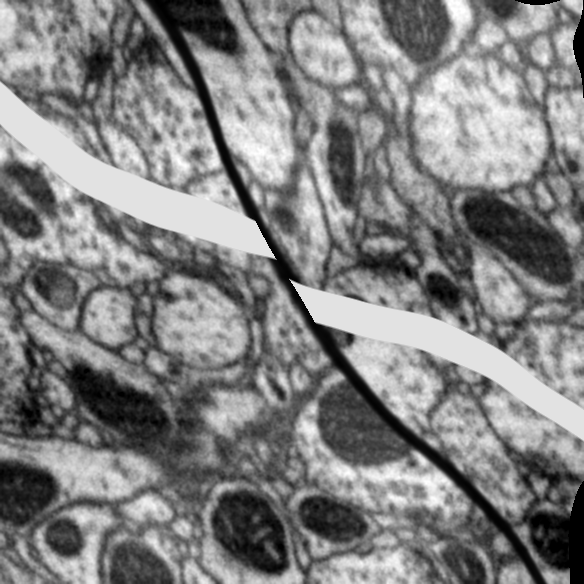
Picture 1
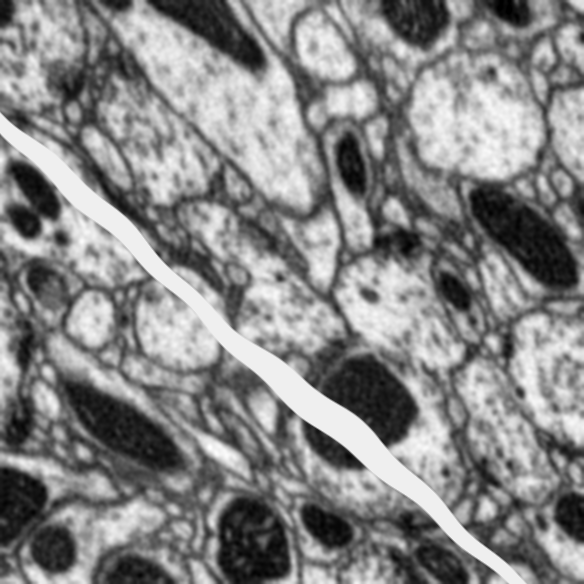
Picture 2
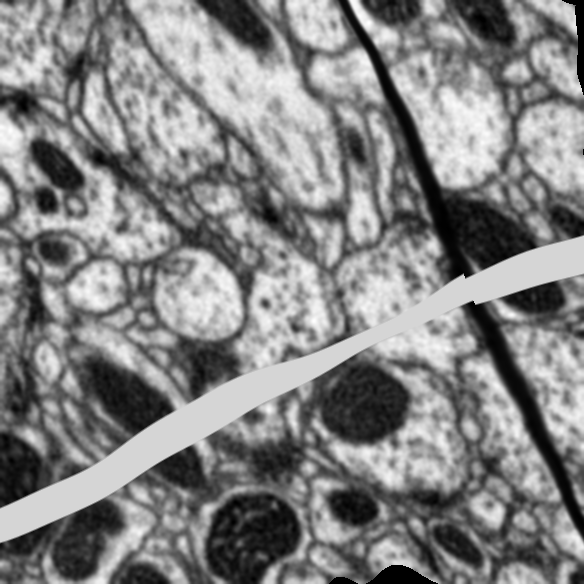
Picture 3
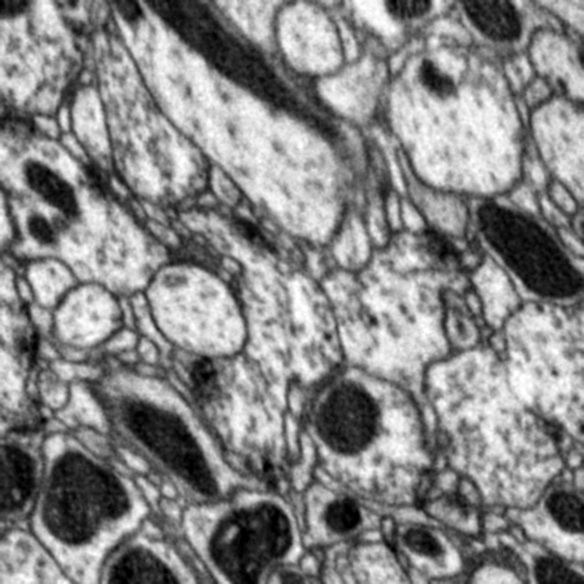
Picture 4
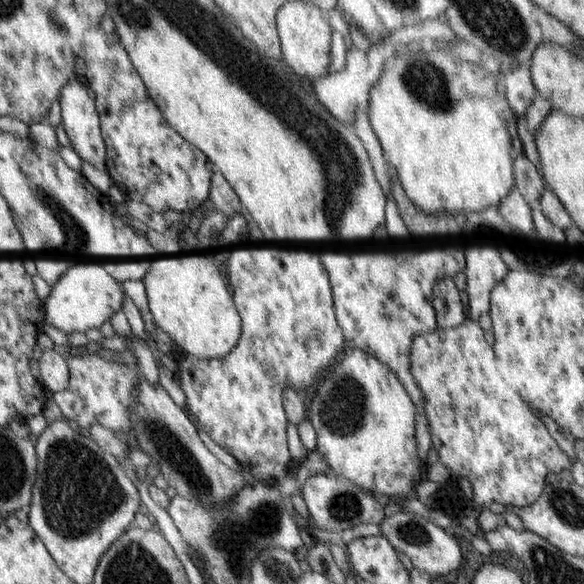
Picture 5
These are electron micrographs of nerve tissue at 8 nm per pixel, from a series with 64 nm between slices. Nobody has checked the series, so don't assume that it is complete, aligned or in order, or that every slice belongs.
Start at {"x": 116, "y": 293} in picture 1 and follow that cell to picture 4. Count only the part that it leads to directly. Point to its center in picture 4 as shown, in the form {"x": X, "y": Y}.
{"x": 88, "y": 315}

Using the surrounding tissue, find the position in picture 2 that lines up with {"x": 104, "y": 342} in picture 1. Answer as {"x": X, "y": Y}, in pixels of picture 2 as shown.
{"x": 90, "y": 344}

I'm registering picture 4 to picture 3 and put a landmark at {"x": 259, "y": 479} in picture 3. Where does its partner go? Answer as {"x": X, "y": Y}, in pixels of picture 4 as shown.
{"x": 257, "y": 482}

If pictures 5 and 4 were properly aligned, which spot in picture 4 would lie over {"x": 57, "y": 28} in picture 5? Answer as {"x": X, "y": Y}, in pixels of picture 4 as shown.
{"x": 66, "y": 21}

